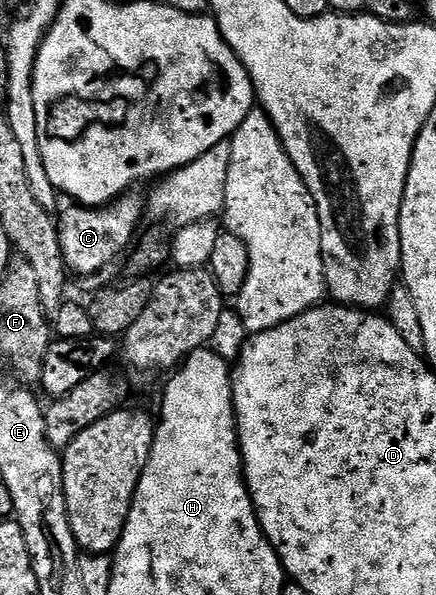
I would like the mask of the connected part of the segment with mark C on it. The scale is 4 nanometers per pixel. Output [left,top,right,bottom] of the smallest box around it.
[56,190,144,278]

